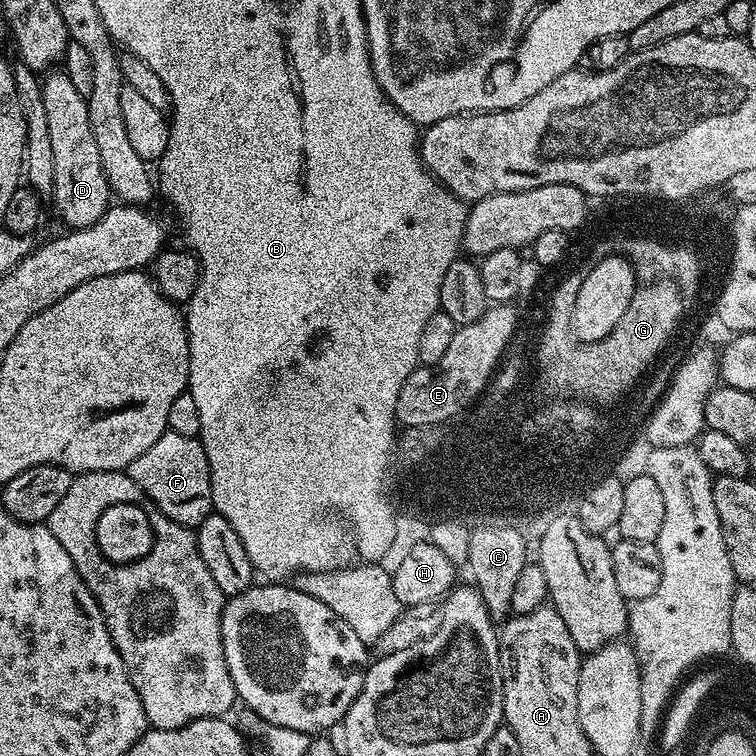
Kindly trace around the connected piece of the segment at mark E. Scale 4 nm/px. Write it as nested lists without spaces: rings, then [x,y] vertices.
[[[498,304],[485,310],[474,322],[459,325],[442,359],[418,366],[406,382],[402,382],[396,403],[397,425],[404,428],[434,427],[455,421],[463,408],[470,407],[475,400],[477,403],[484,396],[489,380],[515,334],[517,323],[518,312],[516,314],[508,304]]]

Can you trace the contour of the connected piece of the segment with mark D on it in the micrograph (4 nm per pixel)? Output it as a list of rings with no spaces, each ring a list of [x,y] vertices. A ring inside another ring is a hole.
[[[52,70],[43,77],[42,98],[46,106],[46,117],[52,155],[54,157],[54,182],[51,193],[52,201],[59,216],[68,224],[69,229],[85,228],[93,225],[105,215],[112,200],[111,188],[105,172],[102,170],[102,162],[99,157],[98,146],[95,145],[94,132],[90,127],[88,114],[88,101],[72,83],[70,78],[62,70]]]

